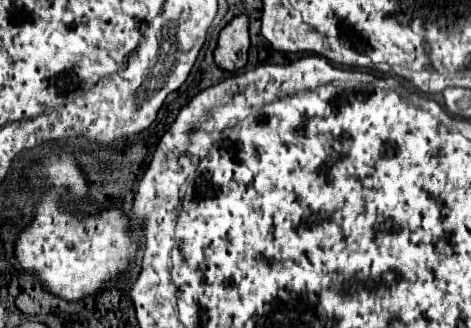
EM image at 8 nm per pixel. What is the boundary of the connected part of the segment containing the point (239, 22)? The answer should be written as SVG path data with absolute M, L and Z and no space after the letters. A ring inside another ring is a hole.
M237 16L231 24L227 24L215 48L215 64L225 72L243 70L249 54L249 18Z

